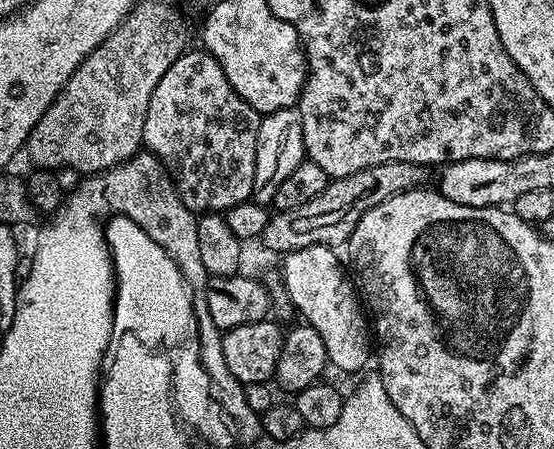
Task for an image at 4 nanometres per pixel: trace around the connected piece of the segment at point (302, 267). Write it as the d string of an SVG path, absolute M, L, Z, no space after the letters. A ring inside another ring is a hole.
M312 246L292 251L283 255L282 277L295 313L300 313L304 317L301 319L322 336L329 363L352 374L368 362L370 322L362 313L362 302L358 297L357 287L350 281L346 270L344 275L336 254L337 251L330 246Z

